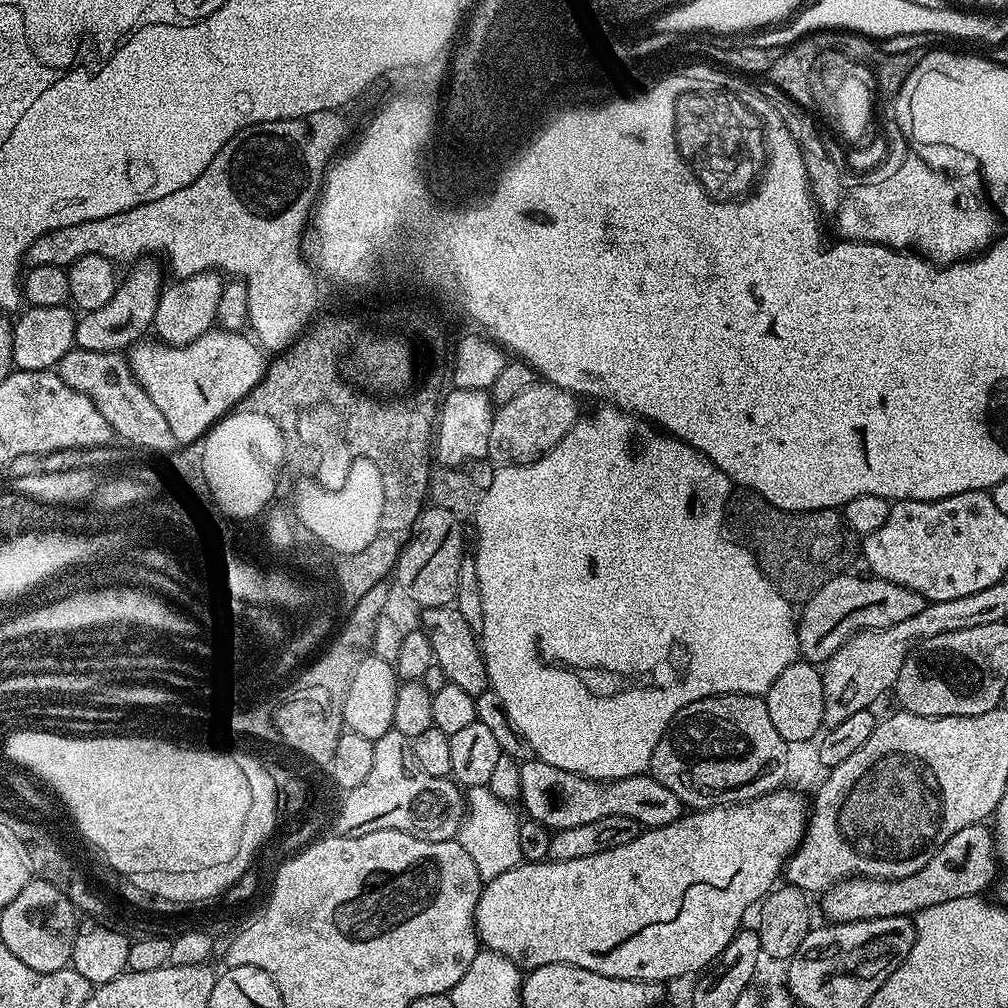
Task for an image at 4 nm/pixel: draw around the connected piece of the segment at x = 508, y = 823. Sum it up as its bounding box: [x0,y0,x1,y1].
[458,786,522,882]

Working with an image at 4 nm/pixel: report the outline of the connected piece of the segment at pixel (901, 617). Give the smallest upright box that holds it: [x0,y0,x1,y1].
[795,574,926,665]

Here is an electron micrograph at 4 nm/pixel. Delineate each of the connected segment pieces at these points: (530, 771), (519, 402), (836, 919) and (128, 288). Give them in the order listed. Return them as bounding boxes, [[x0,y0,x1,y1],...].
[[519,758,682,830],[487,380,578,466],[818,823,998,924],[75,258,162,352]]

